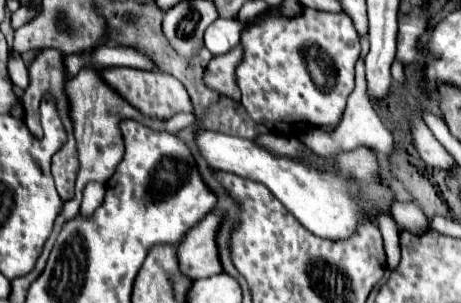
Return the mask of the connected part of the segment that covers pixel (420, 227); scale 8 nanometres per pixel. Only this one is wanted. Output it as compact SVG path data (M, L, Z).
M395 202L395 206L391 208L391 214L393 214L393 220L409 230L409 232L423 232L427 230L429 222L427 222L427 216L423 214L423 210L417 206L417 204L407 204L407 202Z

